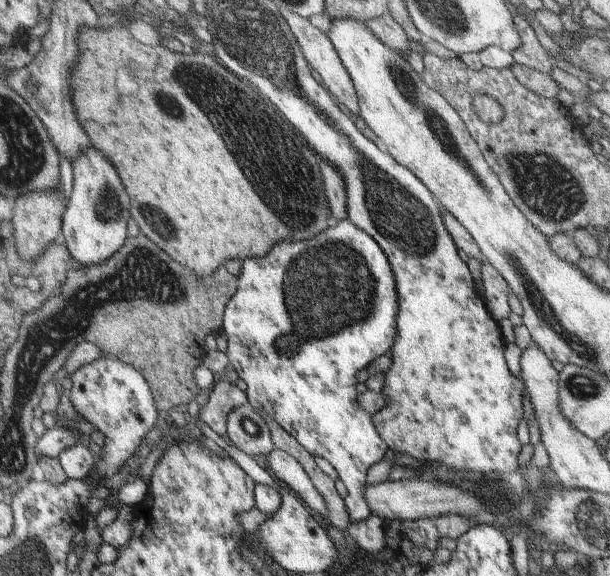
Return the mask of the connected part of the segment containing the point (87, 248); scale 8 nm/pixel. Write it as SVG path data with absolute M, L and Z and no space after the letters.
M96 146L87 147L73 162L74 185L64 220L66 246L83 266L100 264L119 252L129 240L133 201L116 164Z

